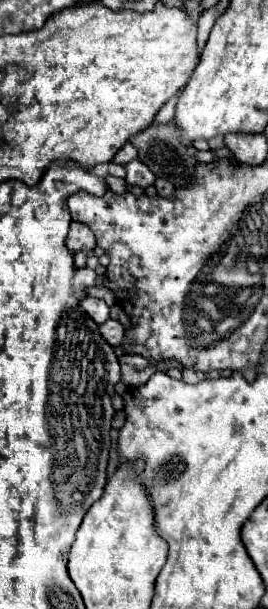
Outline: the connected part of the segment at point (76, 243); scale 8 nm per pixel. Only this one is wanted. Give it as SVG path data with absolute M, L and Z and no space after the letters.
M73 221L69 227L69 235L67 235L65 245L73 255L79 251L91 251L95 247L95 235L89 229L89 225Z

